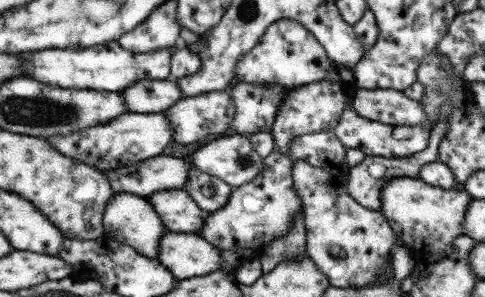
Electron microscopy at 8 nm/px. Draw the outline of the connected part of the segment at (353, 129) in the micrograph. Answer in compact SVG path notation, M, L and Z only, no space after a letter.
M345 105L341 119L332 129L335 137L345 148L359 149L365 156L379 158L402 158L423 151L429 141L430 126L394 126L365 119L353 110L353 105Z

